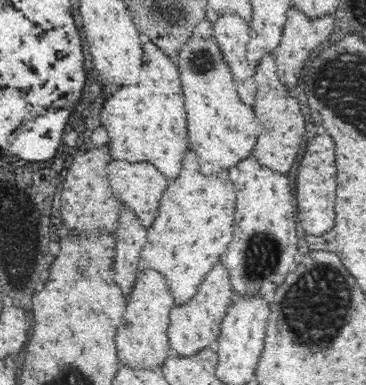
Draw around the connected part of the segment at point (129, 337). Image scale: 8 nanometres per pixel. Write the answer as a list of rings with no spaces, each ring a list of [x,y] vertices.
[[[146,268],[138,272],[136,284],[128,296],[126,312],[122,314],[122,320],[118,324],[118,334],[116,334],[116,348],[118,356],[124,358],[126,362],[144,362],[144,366],[154,366],[164,362],[164,358],[170,354],[170,342],[168,342],[168,312],[172,306],[174,298],[170,294],[170,286],[166,278],[152,270]]]

